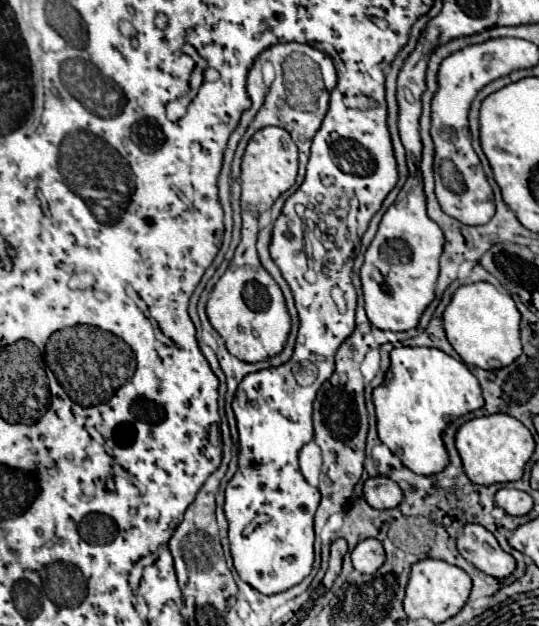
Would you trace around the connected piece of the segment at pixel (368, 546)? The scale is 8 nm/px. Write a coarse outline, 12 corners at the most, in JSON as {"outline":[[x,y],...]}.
{"outline":[[374,538],[352,550],[352,564],[374,574],[384,562],[384,548]]}

